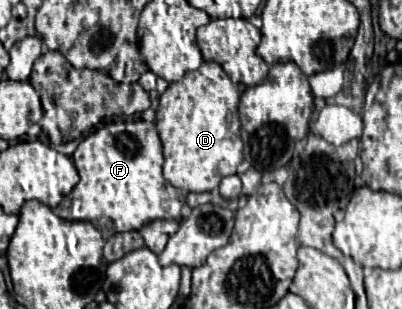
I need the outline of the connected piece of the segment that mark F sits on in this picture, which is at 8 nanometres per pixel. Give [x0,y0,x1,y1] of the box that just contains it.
[53,120,187,240]

